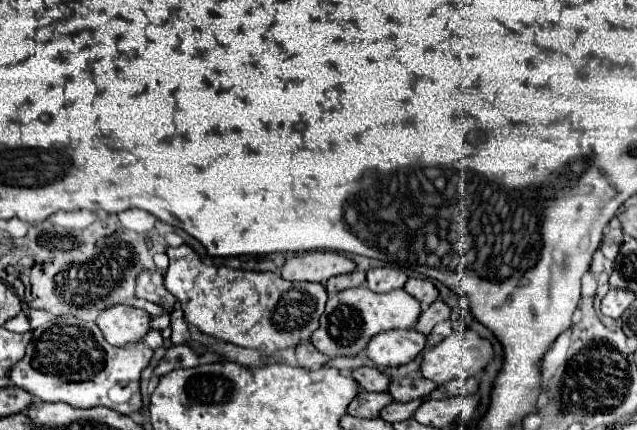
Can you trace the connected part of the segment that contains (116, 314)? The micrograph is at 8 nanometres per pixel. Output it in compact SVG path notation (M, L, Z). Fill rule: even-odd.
M118 304L100 312L96 324L104 332L104 338L114 346L126 346L142 342L142 338L152 330L152 316L140 308Z

